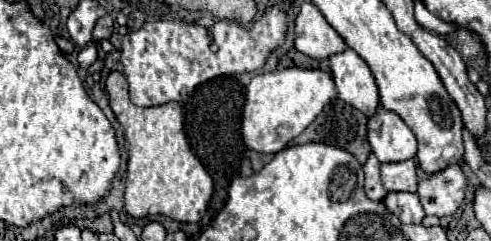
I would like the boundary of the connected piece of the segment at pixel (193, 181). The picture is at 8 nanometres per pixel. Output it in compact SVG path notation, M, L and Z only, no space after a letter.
M114 71L106 79L106 91L110 97L110 107L124 129L124 137L128 147L126 193L124 193L124 209L132 217L146 217L146 215L168 215L176 221L184 223L198 223L202 215L209 208L212 198L212 177L192 153L184 132L184 114L180 103L166 103L158 107L136 107L128 99L128 81L122 73Z

